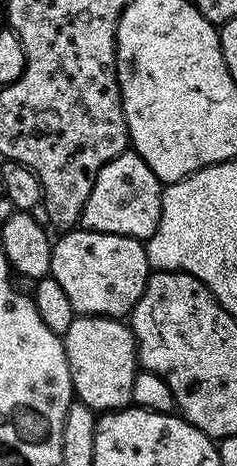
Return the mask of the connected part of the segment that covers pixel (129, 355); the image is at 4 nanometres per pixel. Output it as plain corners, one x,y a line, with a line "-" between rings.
78,315
61,339
76,400
92,407
99,415
113,413
114,410
127,408
131,404
132,382
136,380
140,366
138,344
125,320

